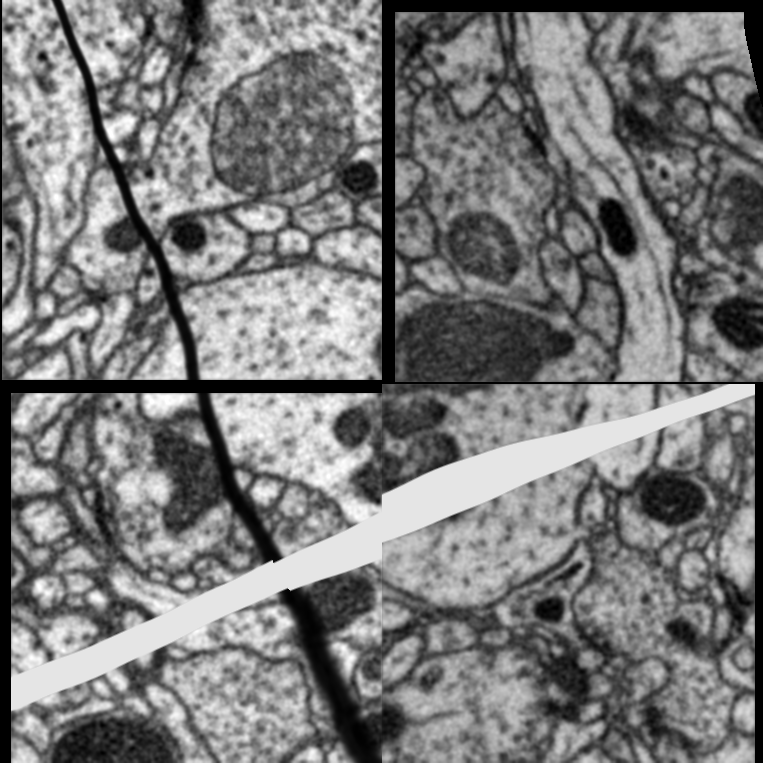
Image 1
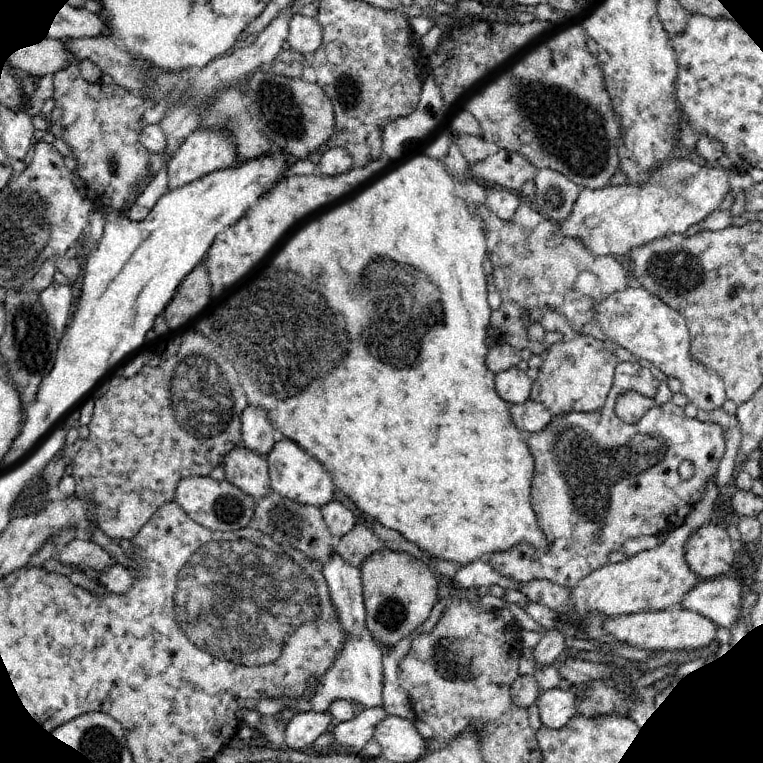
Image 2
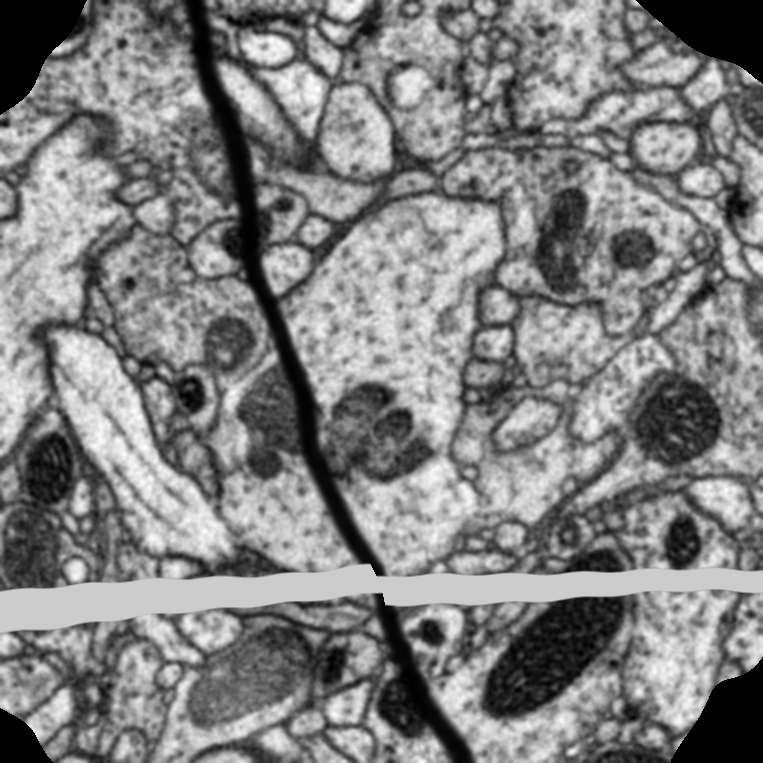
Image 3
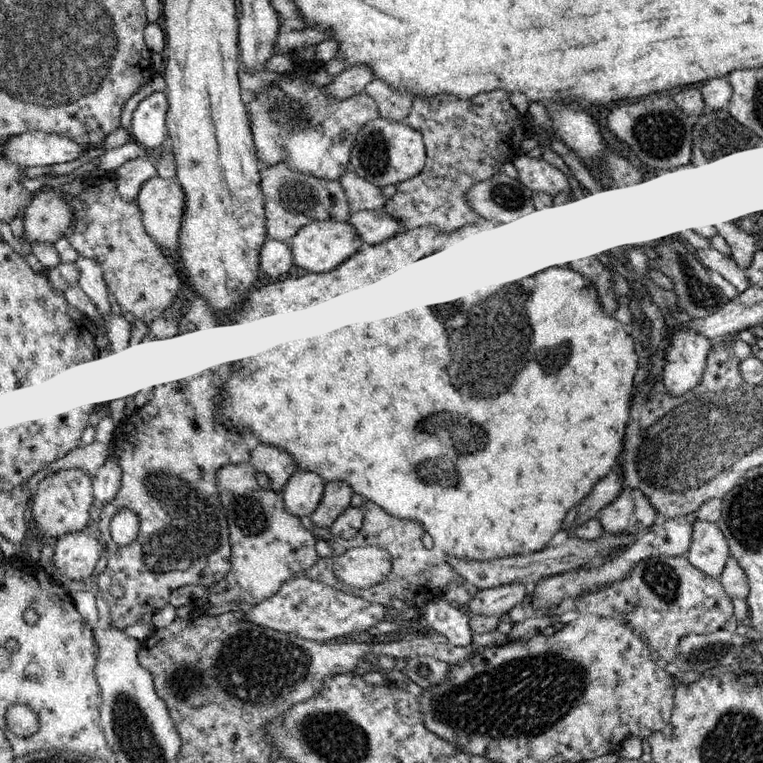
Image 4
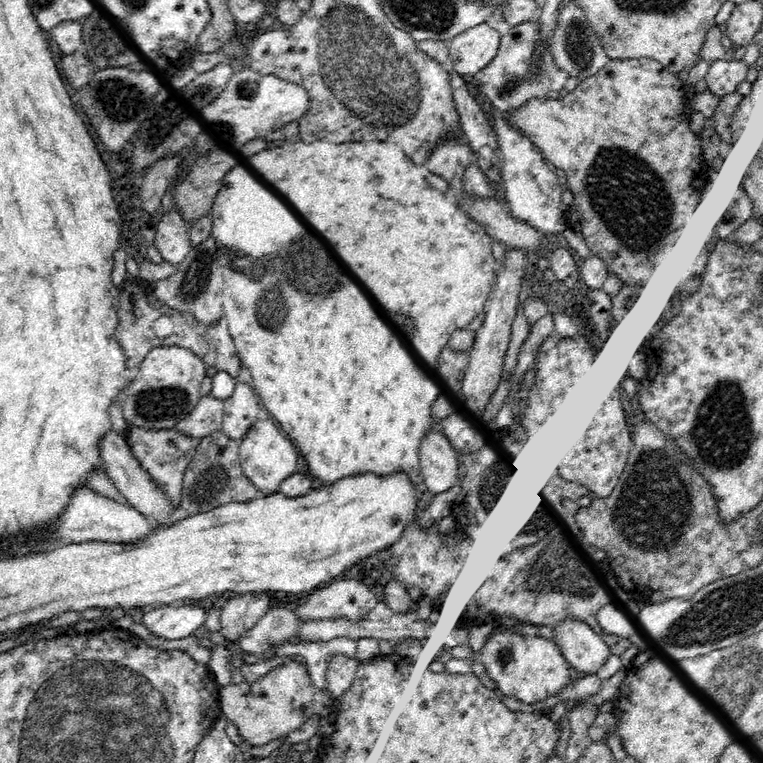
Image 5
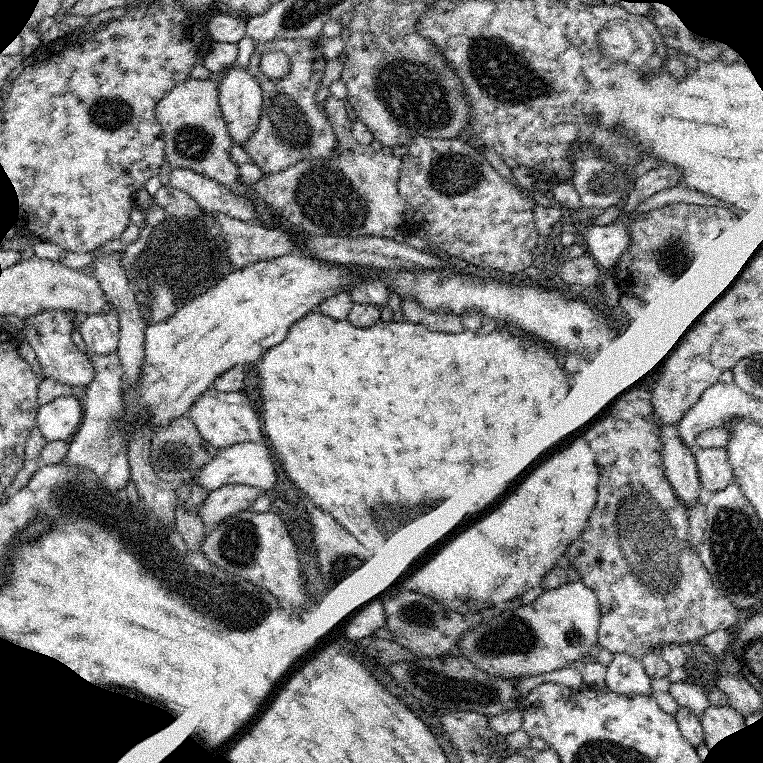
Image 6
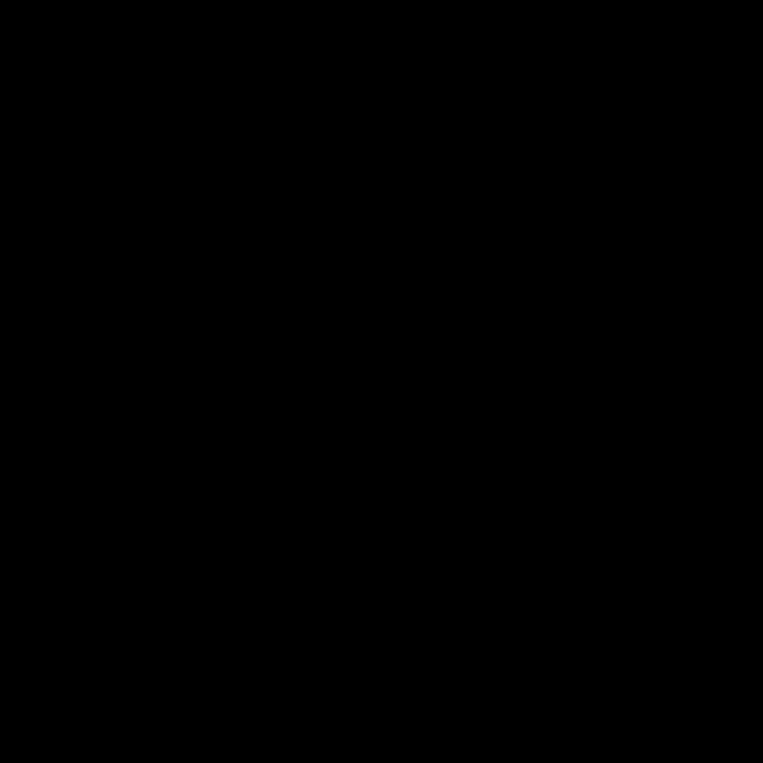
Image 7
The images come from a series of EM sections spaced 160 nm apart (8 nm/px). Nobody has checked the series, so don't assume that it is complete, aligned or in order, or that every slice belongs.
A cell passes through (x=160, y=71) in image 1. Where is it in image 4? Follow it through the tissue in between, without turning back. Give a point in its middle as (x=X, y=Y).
(x=149, y=127)

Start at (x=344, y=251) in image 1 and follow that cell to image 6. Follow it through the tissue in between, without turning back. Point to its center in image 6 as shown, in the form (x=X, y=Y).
(x=225, y=418)

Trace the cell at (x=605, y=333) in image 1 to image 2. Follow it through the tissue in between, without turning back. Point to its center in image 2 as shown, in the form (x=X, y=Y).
(x=188, y=306)

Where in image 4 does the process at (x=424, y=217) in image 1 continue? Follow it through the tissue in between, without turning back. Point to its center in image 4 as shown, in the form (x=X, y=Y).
(x=363, y=196)

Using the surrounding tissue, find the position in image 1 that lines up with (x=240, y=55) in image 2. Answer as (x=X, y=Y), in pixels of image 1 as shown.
(x=722, y=499)

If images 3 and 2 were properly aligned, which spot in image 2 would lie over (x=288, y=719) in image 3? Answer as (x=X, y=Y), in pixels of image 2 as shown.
(x=246, y=70)

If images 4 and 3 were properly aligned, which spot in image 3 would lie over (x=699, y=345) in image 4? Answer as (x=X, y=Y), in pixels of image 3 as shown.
(x=172, y=621)

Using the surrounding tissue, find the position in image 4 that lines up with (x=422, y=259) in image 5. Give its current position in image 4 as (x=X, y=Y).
(x=506, y=487)

